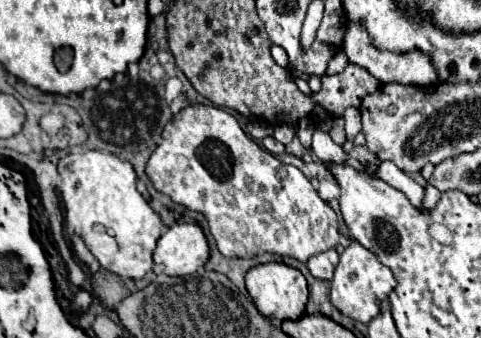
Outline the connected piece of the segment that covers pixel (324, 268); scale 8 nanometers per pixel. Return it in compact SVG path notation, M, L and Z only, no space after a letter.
M330 249L330 251L324 251L324 253L318 253L318 255L310 257L306 265L308 265L308 269L310 269L310 273L314 277L330 281L332 275L334 275L334 269L338 265L338 261L340 261L340 255L336 253L336 249Z

